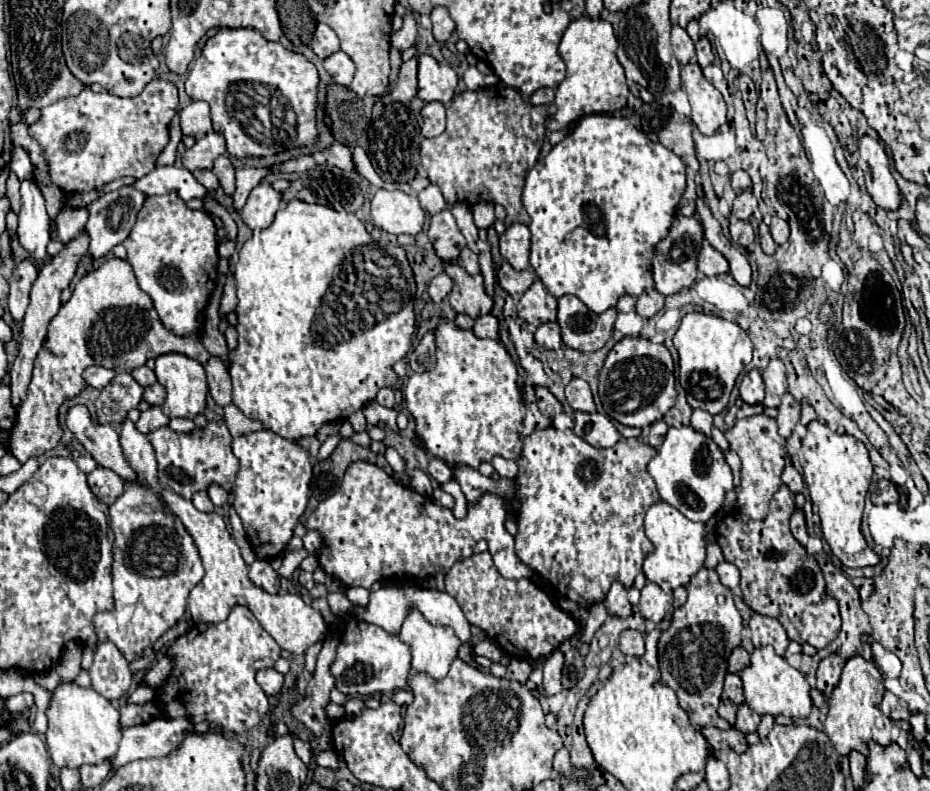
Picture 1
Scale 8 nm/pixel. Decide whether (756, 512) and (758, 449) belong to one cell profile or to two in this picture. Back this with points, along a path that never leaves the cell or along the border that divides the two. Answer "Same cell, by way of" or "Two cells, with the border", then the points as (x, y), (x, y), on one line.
Same cell, by way of (750, 505), (756, 498), (760, 474)

